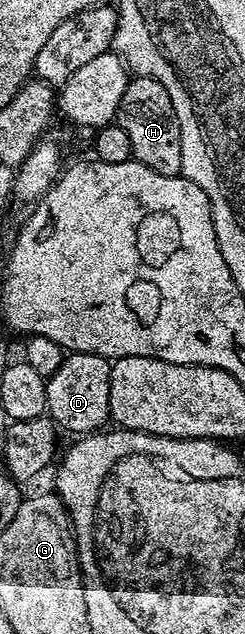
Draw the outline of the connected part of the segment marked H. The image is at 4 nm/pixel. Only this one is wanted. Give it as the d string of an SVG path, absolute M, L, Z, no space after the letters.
M148 76L134 77L123 92L123 100L117 109L115 122L130 137L133 158L136 161L163 176L181 174L181 125L175 116L175 104L171 104L171 96L167 96L167 88L163 88L159 80Z

